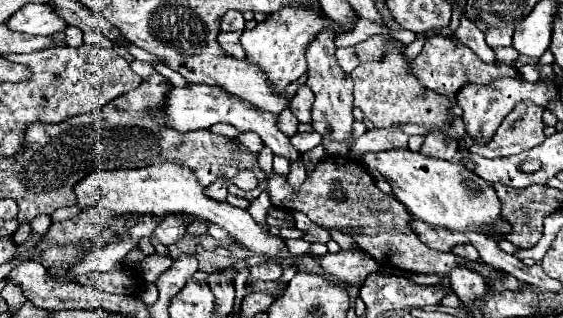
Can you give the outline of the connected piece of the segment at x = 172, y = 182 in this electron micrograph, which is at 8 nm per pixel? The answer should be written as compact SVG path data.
M161 163L161 165L151 165L143 169L123 169L123 171L93 171L79 185L75 185L75 195L77 195L77 205L79 209L89 209L91 205L103 205L117 215L123 213L155 213L155 215L171 215L171 213L191 213L195 217L207 220L223 229L227 229L237 243L243 247L263 253L269 257L277 259L289 259L287 245L281 237L273 237L271 233L265 233L246 210L231 207L229 203L217 203L211 201L209 197L203 197L201 185L195 181L195 175L189 169L183 169L181 165L171 165L171 163Z

